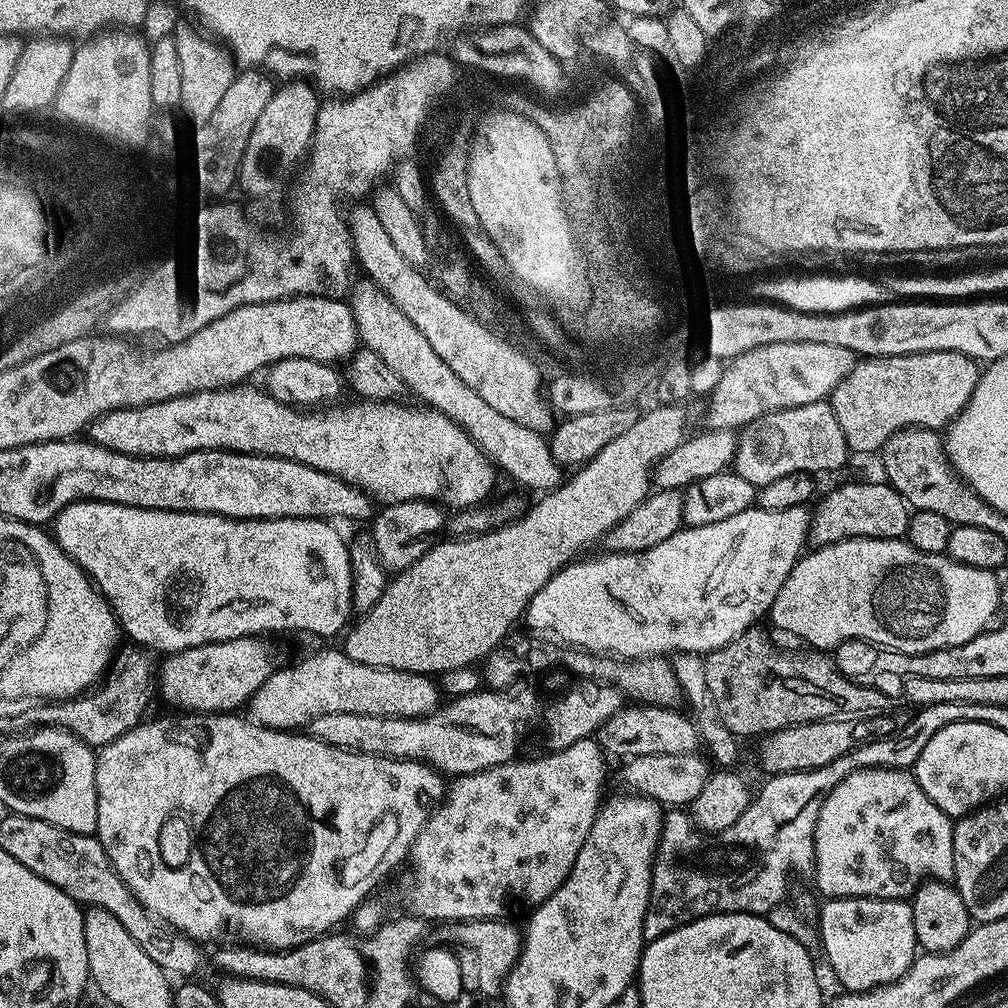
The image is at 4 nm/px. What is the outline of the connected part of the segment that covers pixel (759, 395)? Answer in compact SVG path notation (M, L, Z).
M778 342L747 352L725 367L722 382L707 397L712 407L707 427L739 430L768 412L828 400L857 363L856 353L846 346L822 346L822 342Z

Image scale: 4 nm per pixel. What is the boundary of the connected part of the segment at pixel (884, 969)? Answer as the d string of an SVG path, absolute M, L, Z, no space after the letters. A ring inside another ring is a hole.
M831 898L820 908L818 940L824 943L828 964L841 984L850 992L868 992L902 978L918 955L914 934L914 914L908 900L863 900Z

